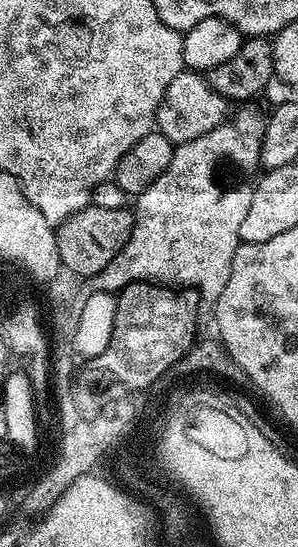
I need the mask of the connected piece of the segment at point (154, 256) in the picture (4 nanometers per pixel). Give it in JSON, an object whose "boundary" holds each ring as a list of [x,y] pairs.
{"boundary":[[[252,105],[239,108],[236,116],[210,129],[210,133],[195,135],[190,141],[177,143],[172,148],[170,165],[166,165],[166,173],[154,181],[141,195],[135,196],[134,229],[130,233],[130,241],[95,275],[95,282],[90,282],[93,291],[119,293],[132,282],[148,282],[167,285],[170,288],[192,288],[199,292],[200,311],[208,321],[215,320],[216,299],[226,289],[226,281],[230,281],[230,265],[234,261],[234,253],[241,245],[240,230],[250,203],[254,201],[255,180],[262,164],[262,141],[264,140],[265,112],[255,111]]]}

